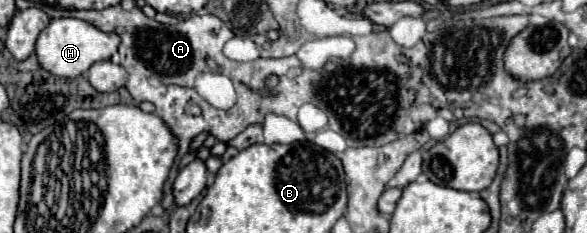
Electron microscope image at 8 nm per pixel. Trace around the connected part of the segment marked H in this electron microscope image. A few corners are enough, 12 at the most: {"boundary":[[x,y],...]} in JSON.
{"boundary":[[60,17],[40,33],[42,69],[74,79],[110,59],[120,39]]}

